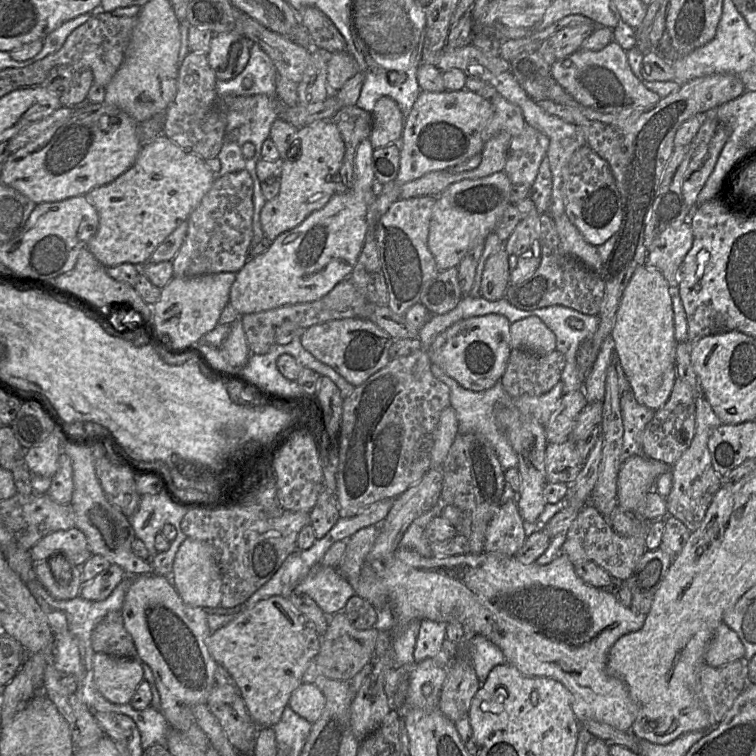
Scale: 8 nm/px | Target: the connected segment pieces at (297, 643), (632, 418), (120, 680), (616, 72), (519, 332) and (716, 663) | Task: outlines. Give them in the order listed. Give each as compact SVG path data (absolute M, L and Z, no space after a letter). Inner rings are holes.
M270 596L260 600L252 608L241 611L232 621L212 632L206 639L211 657L231 675L248 713L260 728L273 727L280 721L291 694L303 683L304 672L319 653L320 644L320 635L296 612L288 597L284 596Z
M632 389L620 395L620 408L623 419L623 438L619 459L625 461L634 455L645 457L641 436L645 426L653 418L655 410L639 404Z
M94 653L93 679L97 690L107 701L128 704L144 679L143 668L137 658Z
M615 41L599 51L579 48L550 65L551 75L580 104L601 113L652 107L661 97L646 88L632 72L627 52Z
M529 316L510 325L511 349L524 349L544 356L556 350L556 336L538 316Z
M721 623L704 654L704 664L720 668L737 660L744 660L745 648L738 635Z

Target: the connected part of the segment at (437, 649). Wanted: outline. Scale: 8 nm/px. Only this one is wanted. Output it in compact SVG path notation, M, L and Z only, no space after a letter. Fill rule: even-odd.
M429 619L420 621L420 629L414 651L415 662L431 658L443 666L449 666L452 660L442 647L446 638L447 625L445 622L436 622Z

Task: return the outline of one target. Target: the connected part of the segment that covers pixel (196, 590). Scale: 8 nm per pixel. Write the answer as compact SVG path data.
M187 537L175 555L171 582L188 606L219 607L222 599L222 579L219 569L219 554L216 549L206 542Z

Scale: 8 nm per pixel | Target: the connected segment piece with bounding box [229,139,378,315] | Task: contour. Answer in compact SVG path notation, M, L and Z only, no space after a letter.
M364 139L358 145L355 155L353 186L345 193L335 193L323 208L312 212L295 228L280 234L264 253L249 258L236 273L236 279L230 289L229 304L239 315L317 301L351 275L366 239L368 205L376 198L378 190L373 172L373 150L370 140Z

